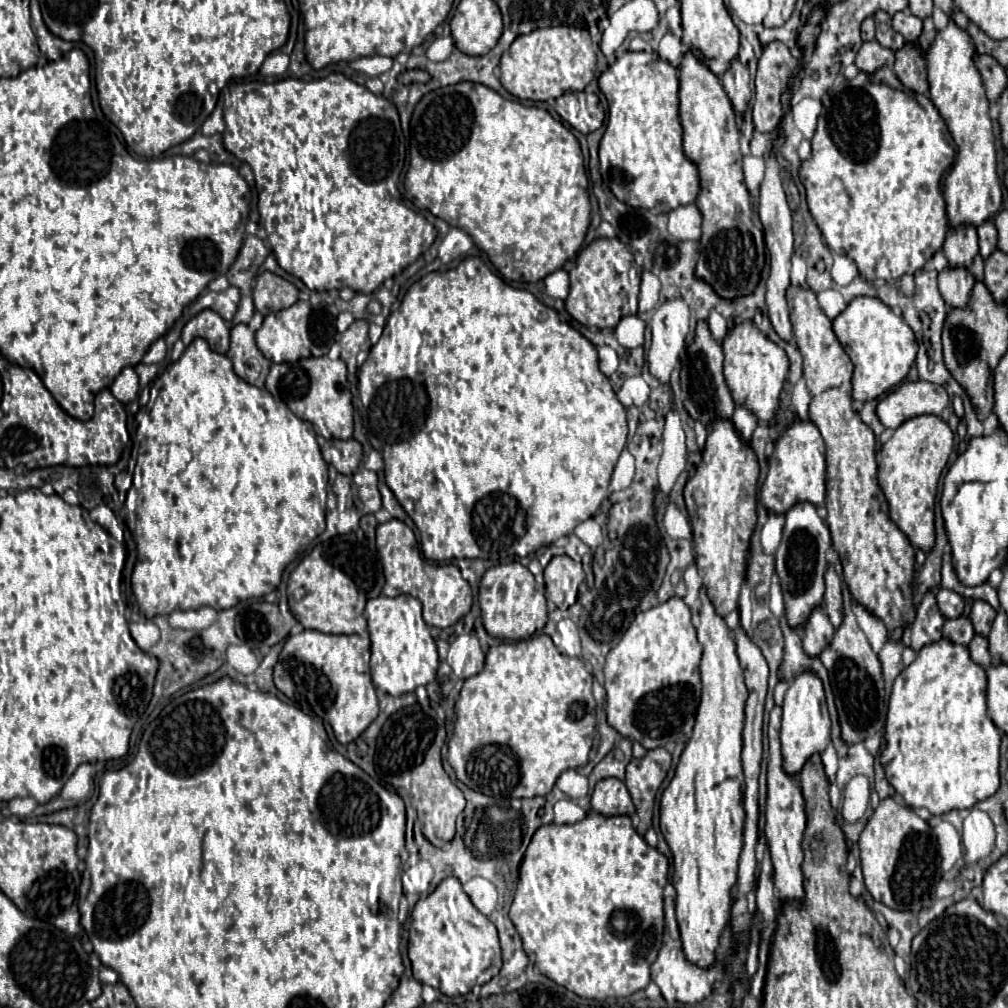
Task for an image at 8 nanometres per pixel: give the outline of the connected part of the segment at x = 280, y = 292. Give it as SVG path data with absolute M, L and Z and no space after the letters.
M263 271L257 277L255 289L253 289L253 301L255 301L255 309L261 315L269 315L271 311L281 311L291 307L297 301L297 287L289 281L285 281L283 277L271 273L271 271Z

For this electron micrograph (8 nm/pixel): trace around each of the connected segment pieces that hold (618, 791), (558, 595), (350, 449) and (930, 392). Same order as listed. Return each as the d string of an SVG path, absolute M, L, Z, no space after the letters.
M613 777L595 785L591 807L601 815L635 815L635 805L625 783Z
M567 555L553 557L545 567L545 597L559 609L567 609L577 599L577 587L585 579L581 563Z
M319 437L319 447L321 447L325 461L331 463L343 475L353 475L363 457L361 443L355 439L341 441L341 439L321 439Z
M907 381L899 389L891 391L885 399L879 401L875 413L885 427L897 429L903 421L917 417L917 415L942 415L942 419L949 424L951 408L947 391L941 385L929 381Z

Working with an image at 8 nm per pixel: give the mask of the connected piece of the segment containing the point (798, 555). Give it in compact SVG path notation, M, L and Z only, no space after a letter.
M797 503L785 513L783 541L775 553L775 573L779 577L779 585L783 591L785 619L791 629L803 627L805 619L809 619L809 611L813 611L813 607L823 605L825 593L823 575L829 565L827 563L829 547L831 547L829 527L817 515L817 509L811 503Z

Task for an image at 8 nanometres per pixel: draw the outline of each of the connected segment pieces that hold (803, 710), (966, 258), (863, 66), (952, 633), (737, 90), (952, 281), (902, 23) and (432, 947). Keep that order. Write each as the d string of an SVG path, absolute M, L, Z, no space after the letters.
M805 671L793 679L785 693L783 701L783 725L781 725L781 755L783 755L783 769L787 775L797 777L809 755L823 753L825 747L831 743L831 721L825 703L825 693L821 681Z
M955 227L943 243L943 253L949 267L971 267L973 257L979 253L975 227Z
M865 41L855 57L855 65L859 67L859 71L865 73L873 73L881 65L893 65L893 61L895 61L893 51L881 47L877 41Z
M957 617L957 619L947 619L943 625L943 637L949 639L951 643L957 645L967 645L973 639L975 631L973 625L967 617Z
M735 59L729 67L729 71L721 77L723 89L733 105L733 111L737 115L743 115L747 109L747 103L751 99L751 89L749 89L749 69Z
M945 267L939 273L939 291L947 307L965 307L969 301L969 291L973 289L973 275L967 269Z
M899 11L897 15L893 15L893 29L897 33L901 33L907 41L917 41L917 37L921 35L923 29L923 21L915 15L911 15L909 11Z
M455 877L443 879L437 889L427 895L423 901L419 899L409 915L409 959L413 965L413 977L419 983L431 985L439 989L441 993L449 997L465 995L469 993L475 985L487 983L493 975L499 973L501 969L501 949L499 949L499 937L495 925L479 913L471 899L465 895L461 883Z

